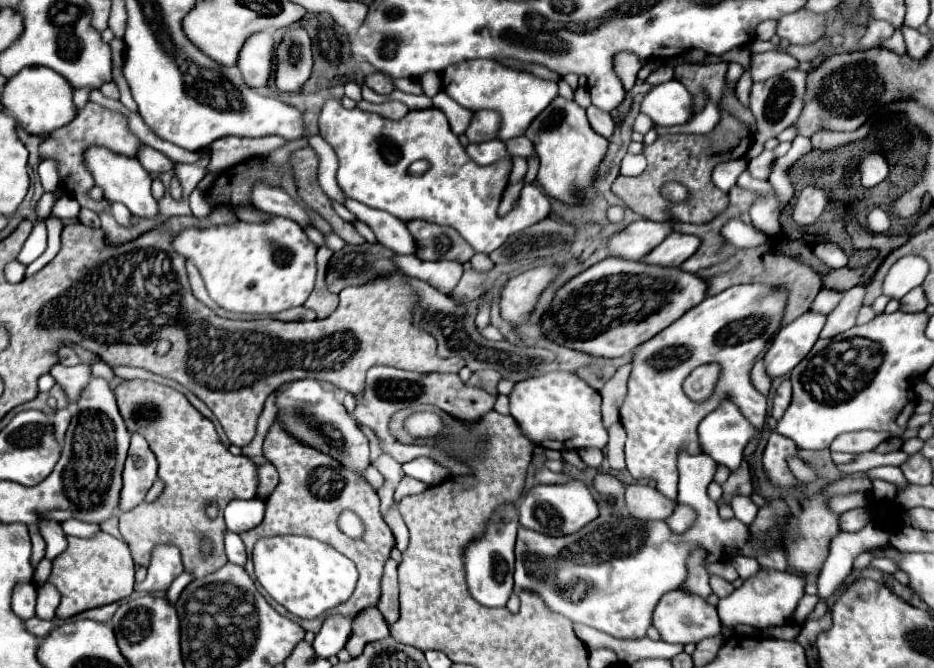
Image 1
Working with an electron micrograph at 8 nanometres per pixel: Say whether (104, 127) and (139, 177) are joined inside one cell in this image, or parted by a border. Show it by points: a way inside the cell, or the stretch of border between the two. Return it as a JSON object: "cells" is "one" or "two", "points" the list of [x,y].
{"cells":"two","points":[[95,185],[94,178],[90,175],[90,172],[87,172],[87,167],[84,165],[83,154],[86,147],[101,145],[122,155],[137,157]]}

